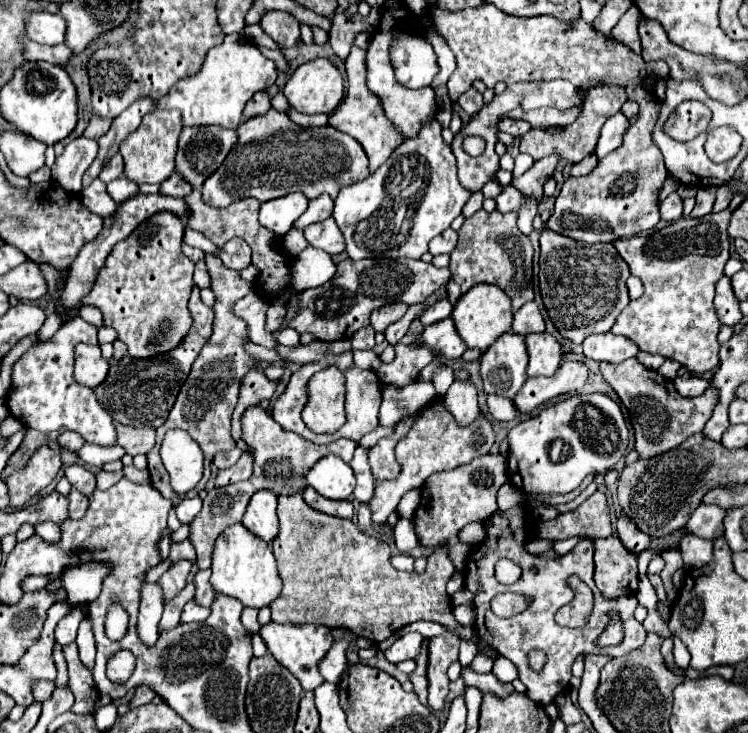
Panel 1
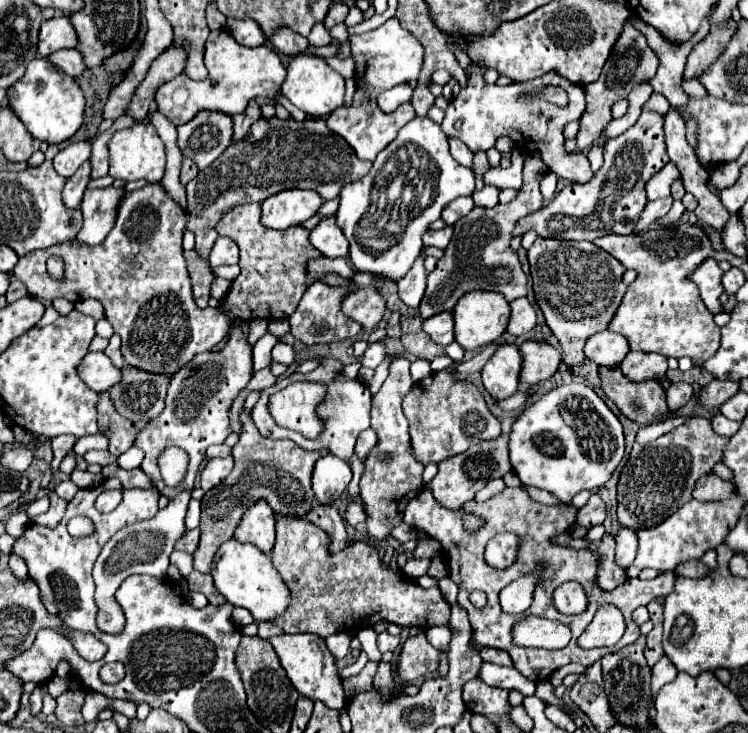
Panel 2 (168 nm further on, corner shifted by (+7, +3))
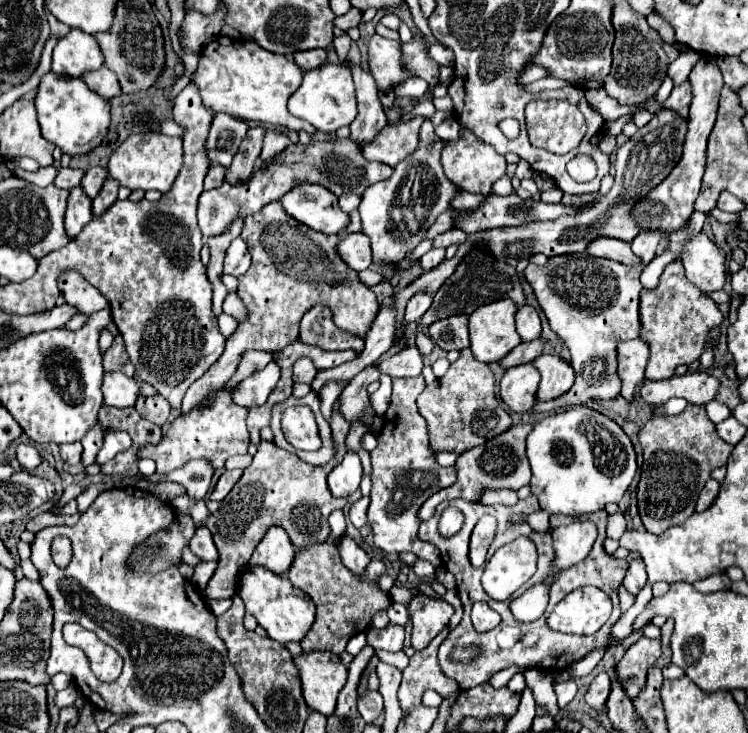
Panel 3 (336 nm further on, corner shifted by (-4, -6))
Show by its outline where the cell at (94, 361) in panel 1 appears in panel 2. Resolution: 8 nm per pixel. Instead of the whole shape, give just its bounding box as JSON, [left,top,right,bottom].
[77,351,121,393]

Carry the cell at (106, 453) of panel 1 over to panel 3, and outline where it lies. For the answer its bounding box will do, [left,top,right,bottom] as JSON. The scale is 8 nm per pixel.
[96,430,132,464]

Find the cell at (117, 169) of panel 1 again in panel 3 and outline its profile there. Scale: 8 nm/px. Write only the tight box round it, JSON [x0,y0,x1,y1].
[80,168,106,198]

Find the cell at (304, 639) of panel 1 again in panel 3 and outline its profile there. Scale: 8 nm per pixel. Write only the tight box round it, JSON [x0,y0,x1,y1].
[294,652,348,716]

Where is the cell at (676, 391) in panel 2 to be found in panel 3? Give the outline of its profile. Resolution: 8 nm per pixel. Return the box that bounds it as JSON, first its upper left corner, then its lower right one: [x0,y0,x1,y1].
[638,406,732,534]

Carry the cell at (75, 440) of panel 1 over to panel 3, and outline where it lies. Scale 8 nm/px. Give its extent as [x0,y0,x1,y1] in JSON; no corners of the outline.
[60,442,82,464]

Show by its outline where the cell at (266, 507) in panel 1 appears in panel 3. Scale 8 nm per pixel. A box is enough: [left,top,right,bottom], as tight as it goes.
[250,528,296,576]

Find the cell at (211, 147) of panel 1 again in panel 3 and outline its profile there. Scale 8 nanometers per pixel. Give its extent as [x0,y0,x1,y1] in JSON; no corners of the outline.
[206,112,248,168]

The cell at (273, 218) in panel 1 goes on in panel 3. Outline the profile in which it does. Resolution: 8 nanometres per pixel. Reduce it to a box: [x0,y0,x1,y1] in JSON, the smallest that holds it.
[280,186,350,234]

